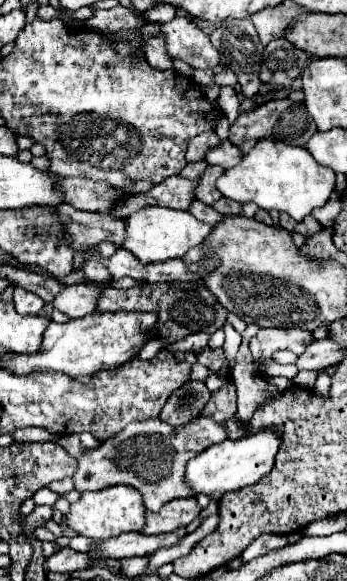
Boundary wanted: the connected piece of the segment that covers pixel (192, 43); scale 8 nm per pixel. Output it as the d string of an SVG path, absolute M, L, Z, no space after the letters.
M175 17L171 23L151 23L139 29L145 37L161 31L171 57L181 57L195 69L215 69L221 59L209 37L187 17Z

